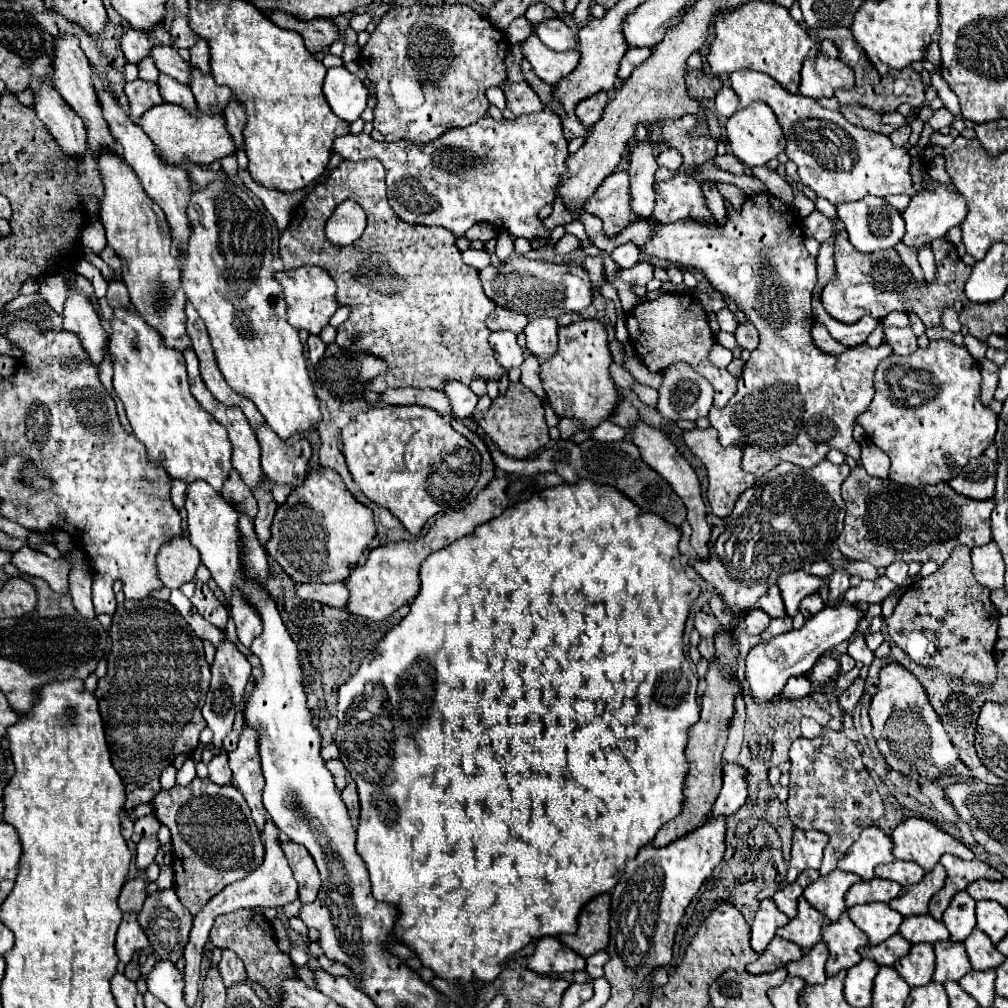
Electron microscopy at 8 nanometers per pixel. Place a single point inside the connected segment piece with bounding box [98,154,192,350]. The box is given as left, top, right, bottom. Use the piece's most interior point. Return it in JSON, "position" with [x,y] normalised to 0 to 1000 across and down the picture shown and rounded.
{"position":[136,229]}

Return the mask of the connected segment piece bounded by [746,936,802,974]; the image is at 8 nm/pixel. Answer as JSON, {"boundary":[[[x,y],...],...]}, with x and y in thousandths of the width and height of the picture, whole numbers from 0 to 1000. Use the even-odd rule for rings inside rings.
{"boundary":[[[768,929],[766,935],[762,937],[762,940],[754,946],[754,950],[746,956],[740,958],[742,964],[746,966],[760,966],[760,964],[768,964],[772,960],[780,960],[782,954],[786,952],[794,952],[796,950],[796,942],[794,938],[776,933],[774,929]]]}

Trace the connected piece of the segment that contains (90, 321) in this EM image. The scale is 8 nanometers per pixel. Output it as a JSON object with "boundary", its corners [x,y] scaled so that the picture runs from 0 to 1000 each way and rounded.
{"boundary":[[[69,286],[69,292],[71,292],[71,296],[65,298],[63,312],[62,312],[63,325],[79,333],[81,343],[87,349],[91,361],[99,363],[103,357],[105,329],[99,321],[97,312],[93,310],[91,302],[83,294],[75,292],[71,286]]]}

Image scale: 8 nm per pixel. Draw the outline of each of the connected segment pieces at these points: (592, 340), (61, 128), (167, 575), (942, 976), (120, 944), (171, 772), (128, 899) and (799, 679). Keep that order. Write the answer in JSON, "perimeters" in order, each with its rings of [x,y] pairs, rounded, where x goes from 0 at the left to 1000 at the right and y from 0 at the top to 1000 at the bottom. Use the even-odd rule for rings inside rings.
{"perimeters":[[[[571,317],[562,325],[554,327],[554,351],[536,361],[536,375],[544,399],[554,415],[569,415],[579,427],[591,425],[595,419],[605,417],[615,393],[605,375],[603,363],[607,359],[601,325],[595,317]]],[[[30,85],[36,91],[36,113],[50,133],[60,141],[67,153],[83,153],[87,143],[83,141],[85,129],[75,111],[54,89],[54,85]]],[[[175,532],[169,538],[161,540],[155,552],[157,573],[169,585],[192,575],[196,560],[198,548],[188,540],[185,532]]],[[[944,933],[929,935],[927,944],[929,944],[929,962],[925,974],[933,974],[933,976],[938,972],[950,974],[954,968],[958,968],[964,962],[956,937],[952,935],[944,935]]],[[[123,907],[117,927],[115,927],[115,946],[117,946],[119,954],[127,956],[131,952],[133,944],[143,942],[143,940],[149,940],[149,938],[147,938],[145,927],[139,923],[135,907]]],[[[169,758],[159,770],[159,779],[163,784],[169,784],[175,778],[175,762]]],[[[133,871],[123,877],[117,891],[117,899],[121,905],[139,905],[143,891],[145,891],[145,873]]],[[[797,670],[786,671],[777,683],[778,692],[793,693],[804,688],[805,679]]]]}

